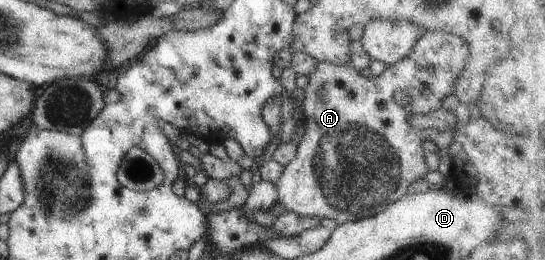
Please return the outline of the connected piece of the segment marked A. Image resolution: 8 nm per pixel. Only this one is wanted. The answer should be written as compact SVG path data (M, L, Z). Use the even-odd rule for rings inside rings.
M425 30L410 53L387 66L378 77L363 77L347 64L317 62L315 70L307 76L308 81L301 88L305 133L296 145L293 160L283 166L279 178L271 182L277 192L276 203L283 207L284 212L292 212L303 218L315 217L332 226L373 216L400 199L406 194L409 184L423 178L428 171L422 144L430 142L439 149L451 144L453 129L416 129L412 121L419 115L440 108L441 99L452 93L457 73L468 62L469 53L468 43L460 36L442 30ZM398 89L410 96L409 105L399 107L394 103L391 95Z

